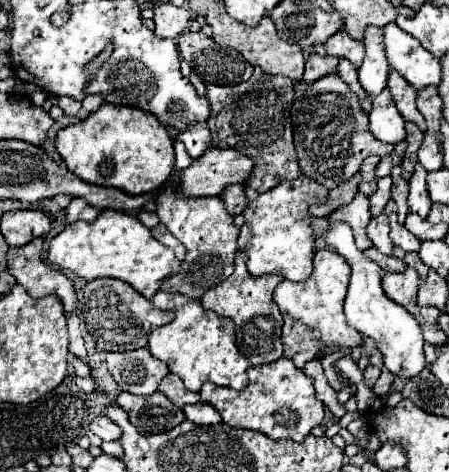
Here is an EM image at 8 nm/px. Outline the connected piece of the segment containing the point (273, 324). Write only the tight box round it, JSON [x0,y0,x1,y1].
[200,252,284,366]

